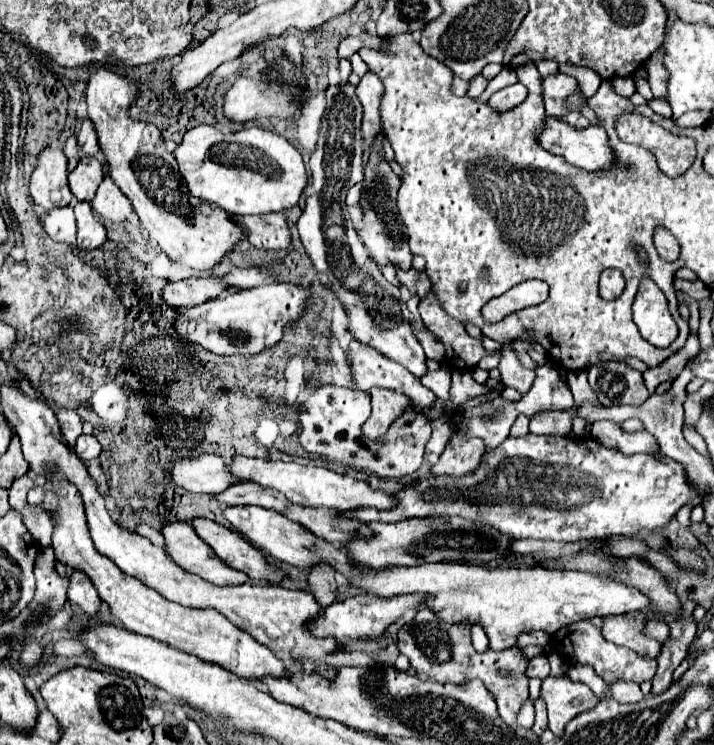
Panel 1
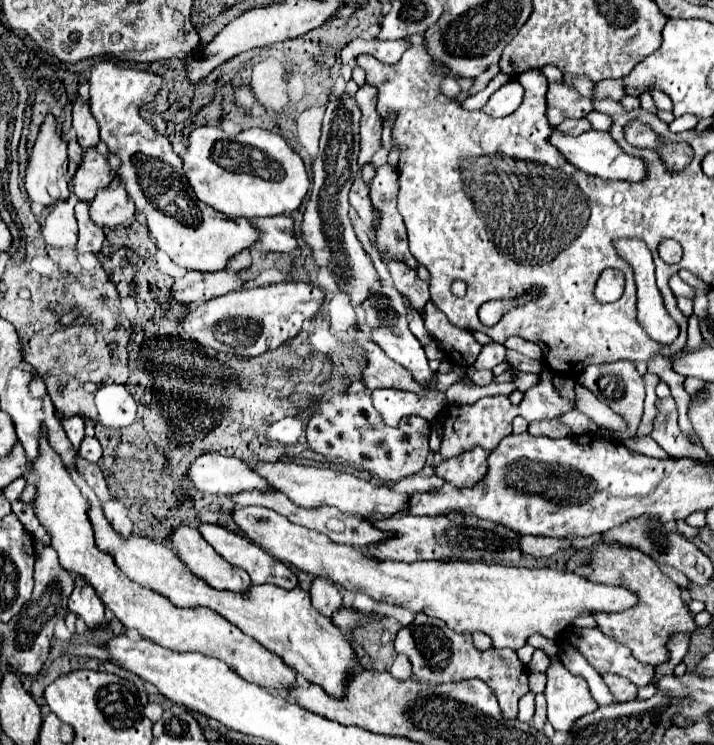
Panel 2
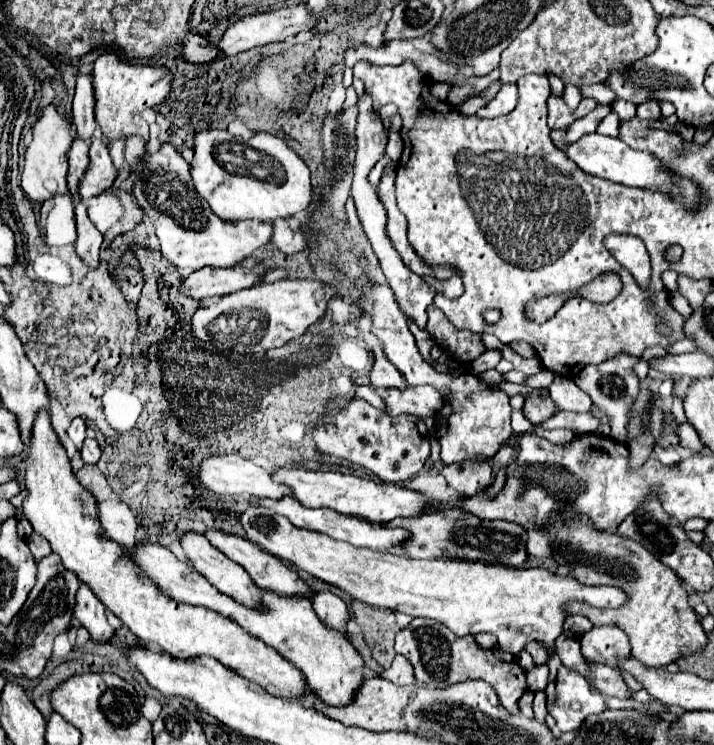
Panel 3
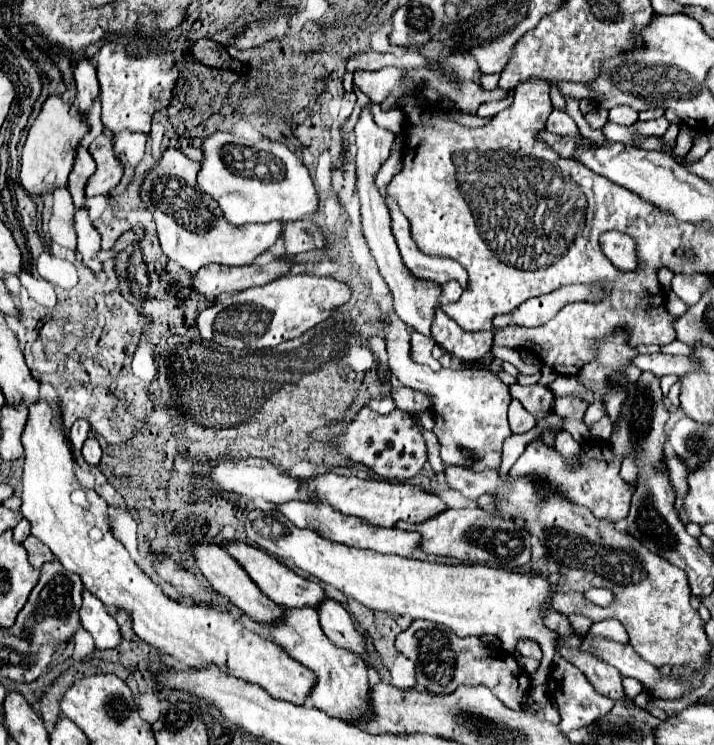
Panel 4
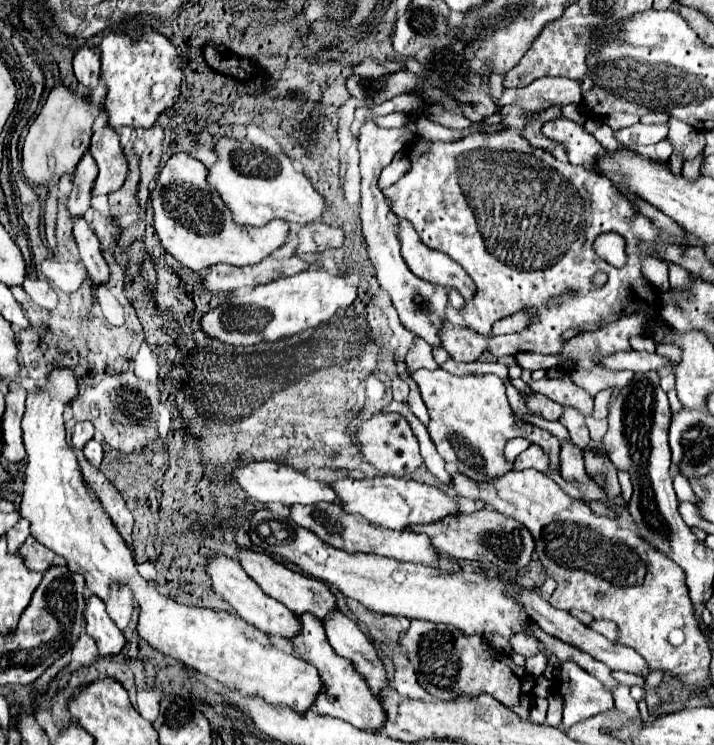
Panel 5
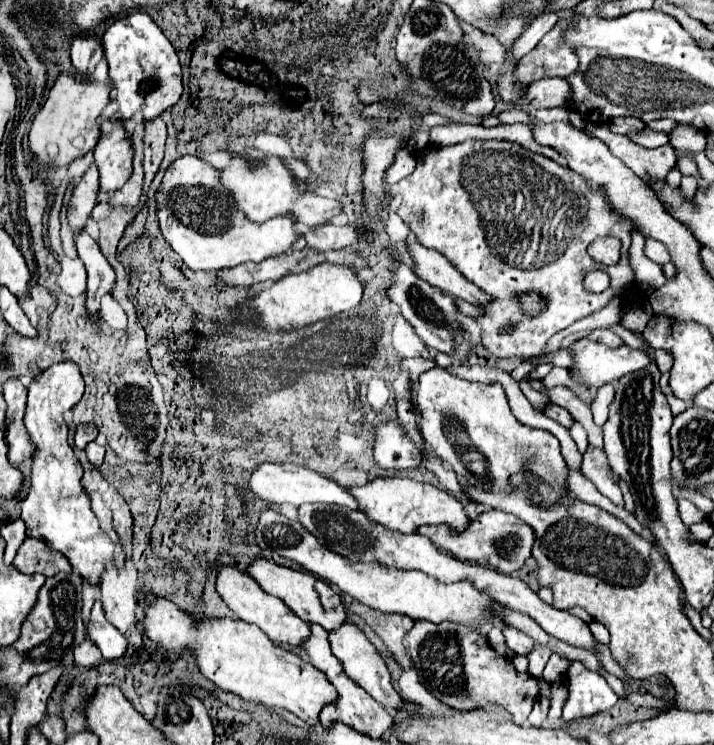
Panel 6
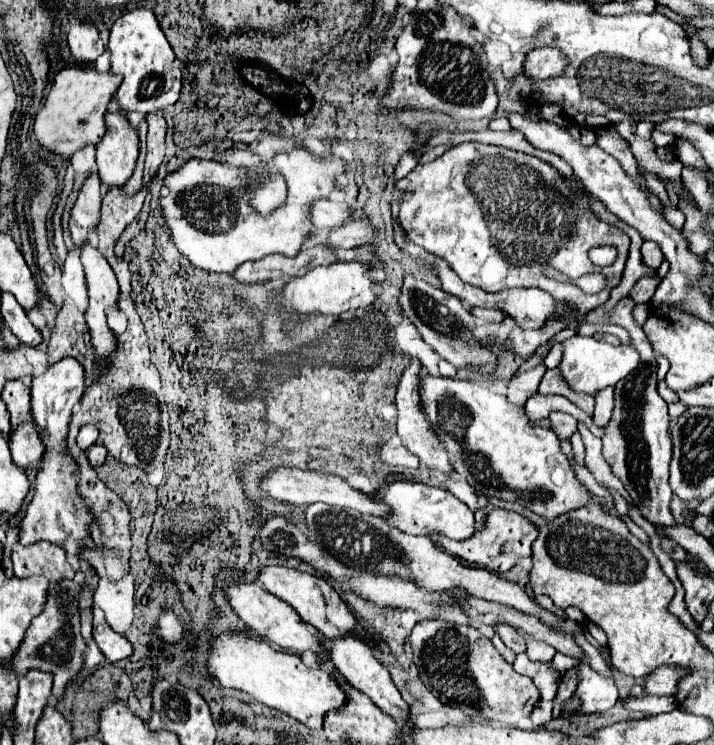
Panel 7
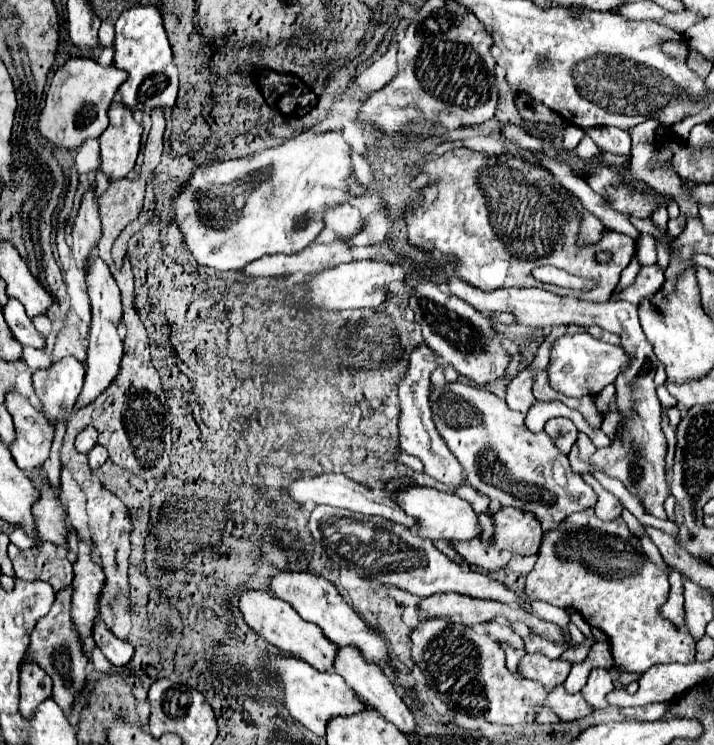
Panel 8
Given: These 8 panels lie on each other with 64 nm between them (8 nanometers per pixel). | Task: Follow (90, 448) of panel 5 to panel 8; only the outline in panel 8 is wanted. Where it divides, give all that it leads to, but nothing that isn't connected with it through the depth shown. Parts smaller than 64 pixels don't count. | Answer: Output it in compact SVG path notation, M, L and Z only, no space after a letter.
M96 444L90 452L88 452L88 460L90 460L90 468L100 468L108 458L108 452L104 446Z

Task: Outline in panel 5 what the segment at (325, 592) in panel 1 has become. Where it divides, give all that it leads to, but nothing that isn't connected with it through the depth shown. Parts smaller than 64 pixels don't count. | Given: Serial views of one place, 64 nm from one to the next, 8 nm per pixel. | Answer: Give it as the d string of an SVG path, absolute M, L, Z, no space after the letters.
M338 608L334 612L328 612L328 616L324 618L324 630L330 640L330 646L340 656L352 660L356 668L360 668L374 696L378 696L380 688L386 686L386 672L370 638L358 628L356 622L352 622Z

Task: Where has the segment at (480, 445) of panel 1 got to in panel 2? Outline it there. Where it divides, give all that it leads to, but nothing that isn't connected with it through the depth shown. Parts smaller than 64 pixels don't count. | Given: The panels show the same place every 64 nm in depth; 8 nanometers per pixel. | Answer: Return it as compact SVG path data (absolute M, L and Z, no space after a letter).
M474 446L468 452L462 452L454 458L442 460L436 466L436 476L444 478L456 486L474 484L476 480L484 478L484 472L488 468L486 458L488 458L488 452L482 446Z

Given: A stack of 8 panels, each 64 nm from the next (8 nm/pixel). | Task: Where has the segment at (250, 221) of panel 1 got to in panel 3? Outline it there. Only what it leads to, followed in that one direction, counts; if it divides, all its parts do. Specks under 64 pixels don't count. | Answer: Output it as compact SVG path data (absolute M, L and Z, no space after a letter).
M294 216L276 218L272 222L272 238L270 244L284 254L294 254L306 248L306 240L300 232L300 222Z

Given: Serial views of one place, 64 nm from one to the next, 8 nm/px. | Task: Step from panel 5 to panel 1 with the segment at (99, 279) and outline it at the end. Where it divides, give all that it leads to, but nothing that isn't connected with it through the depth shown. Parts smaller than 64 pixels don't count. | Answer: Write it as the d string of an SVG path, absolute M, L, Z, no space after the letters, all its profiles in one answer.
M78 202L74 206L74 214L78 220L78 248L94 250L104 244L106 228L96 220L90 202Z

